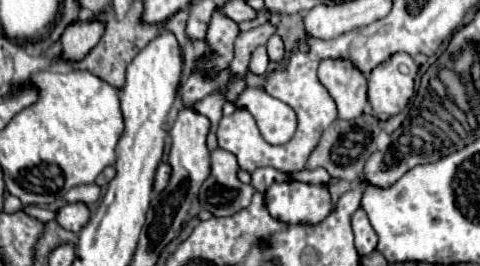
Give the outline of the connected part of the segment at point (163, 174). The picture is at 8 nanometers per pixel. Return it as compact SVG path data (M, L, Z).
M159 163L157 175L155 175L155 191L157 193L161 193L167 187L169 177L171 177L171 165L169 163Z

